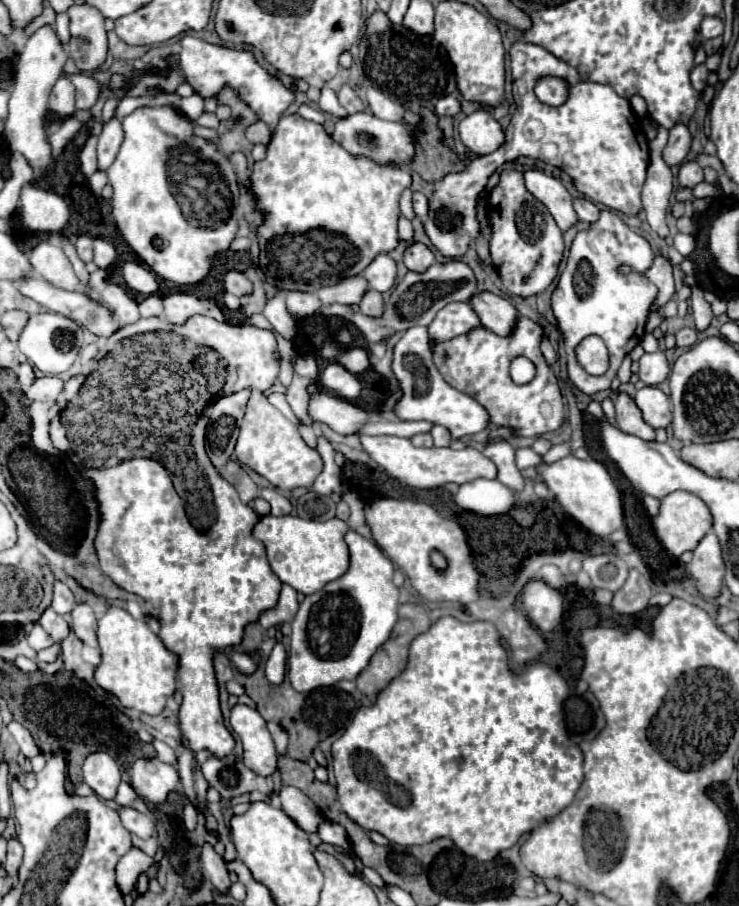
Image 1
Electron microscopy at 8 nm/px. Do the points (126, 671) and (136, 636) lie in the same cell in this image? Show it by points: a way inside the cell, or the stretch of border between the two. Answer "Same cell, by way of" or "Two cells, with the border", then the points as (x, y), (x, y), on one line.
Same cell, by way of (139, 651)

